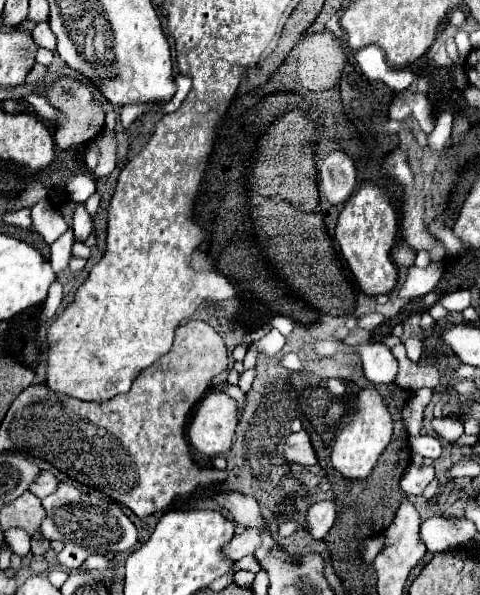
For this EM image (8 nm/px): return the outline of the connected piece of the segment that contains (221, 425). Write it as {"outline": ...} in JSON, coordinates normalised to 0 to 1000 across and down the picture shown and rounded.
{"outline":[[[433,659],[392,716],[396,746],[425,766],[446,770],[483,753],[496,716],[496,679],[467,659]]]}

